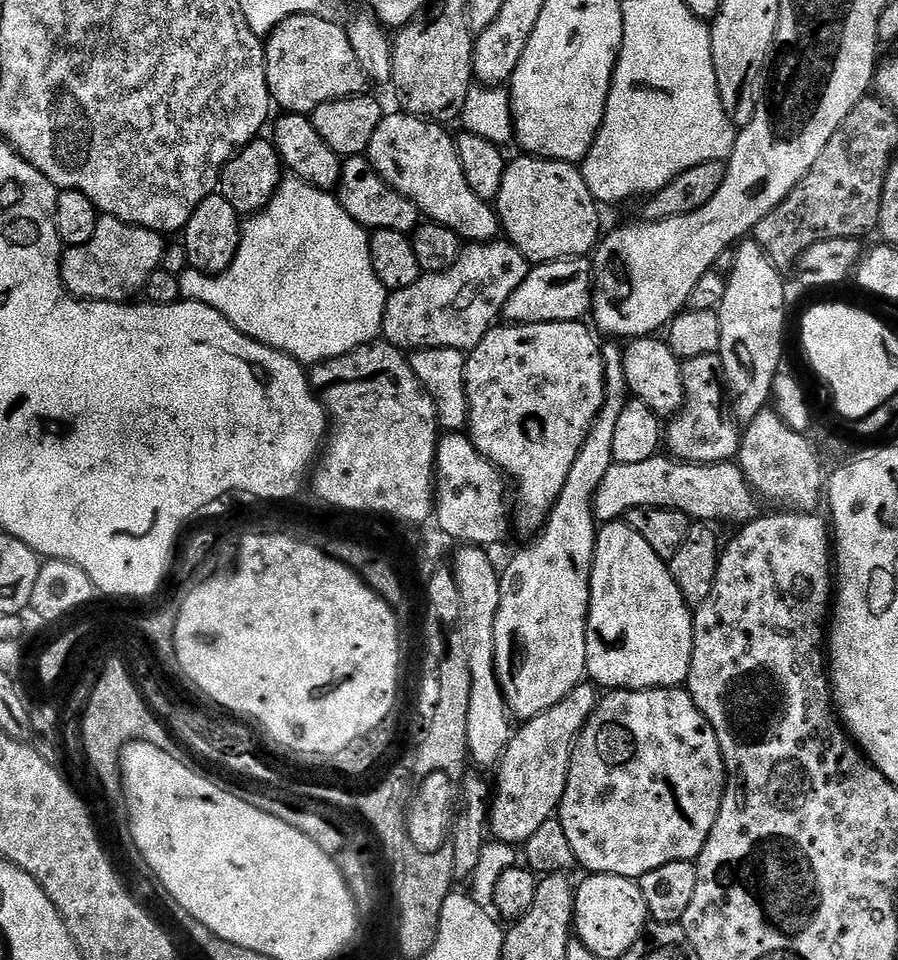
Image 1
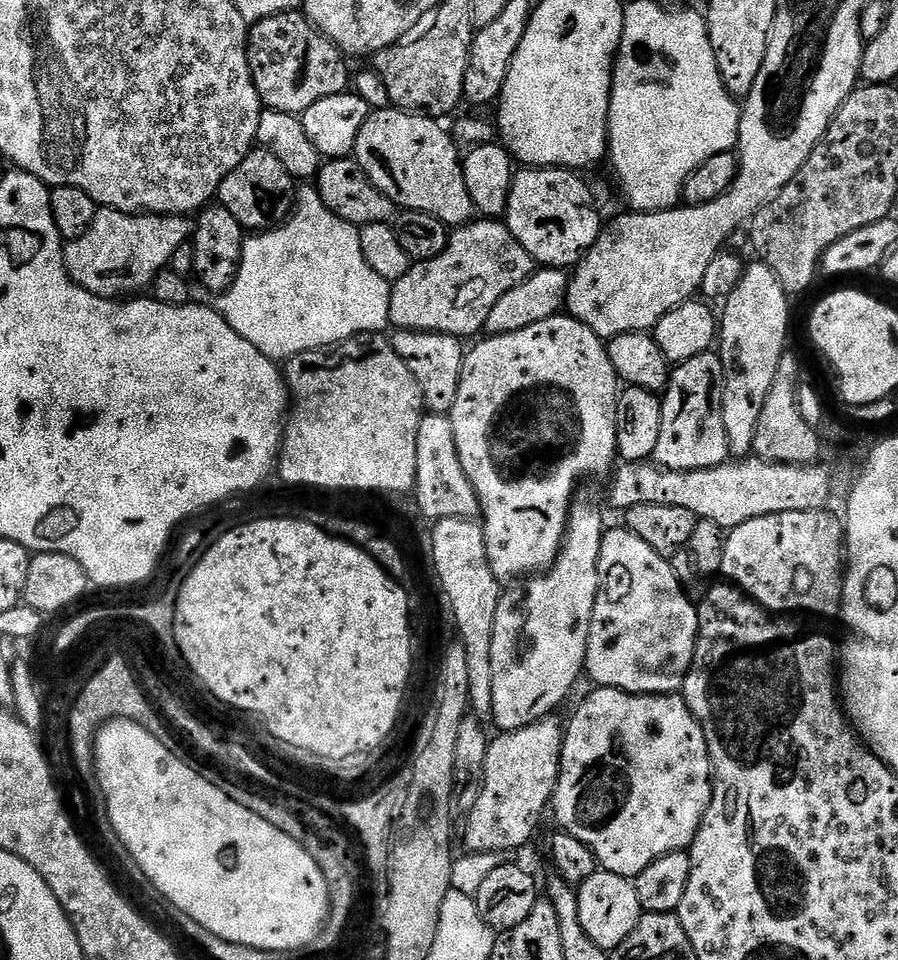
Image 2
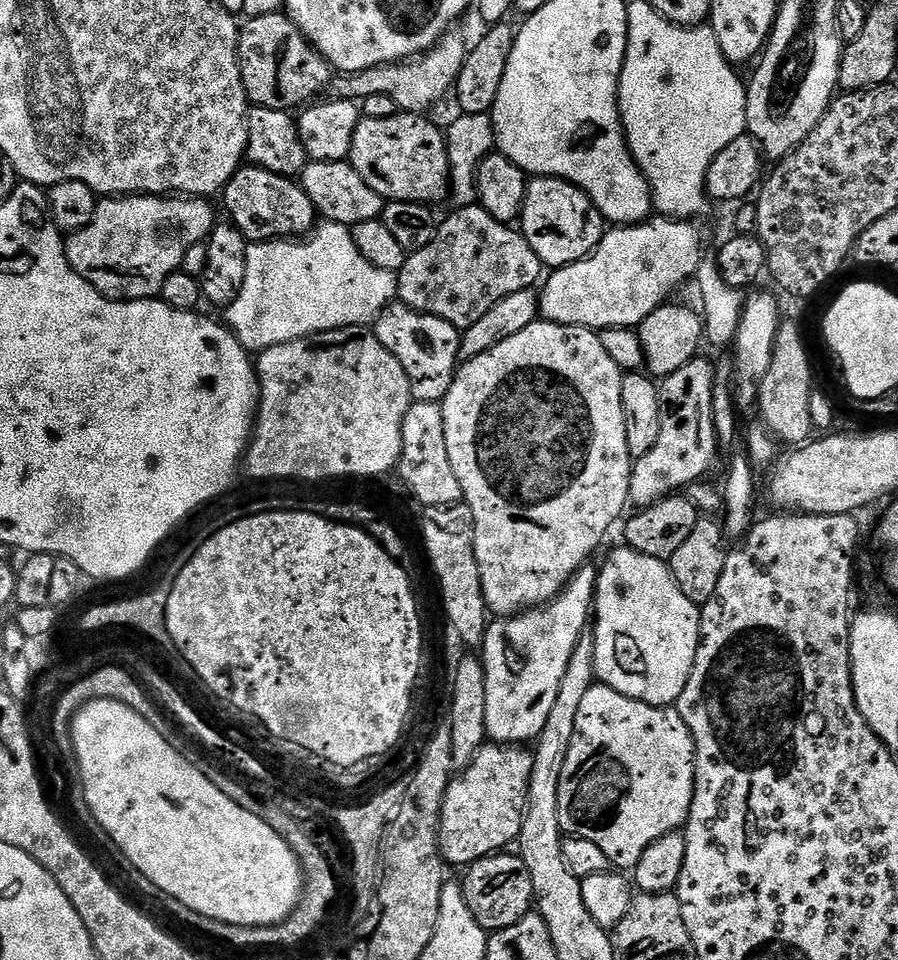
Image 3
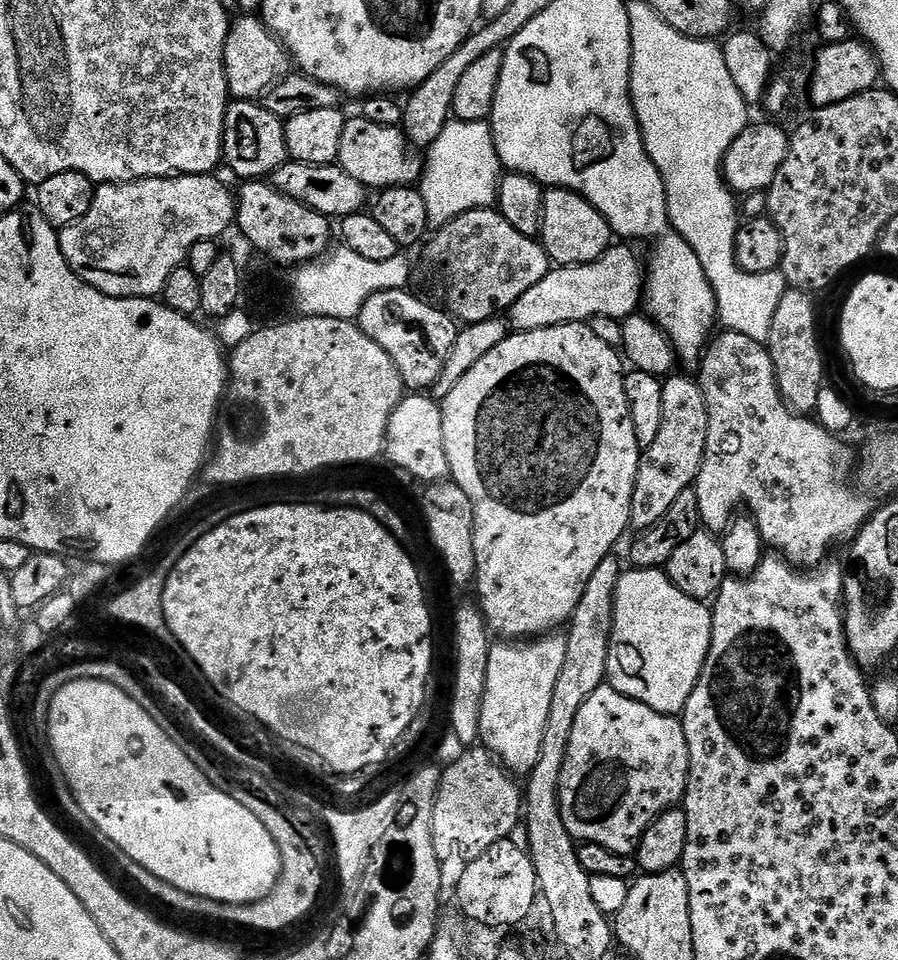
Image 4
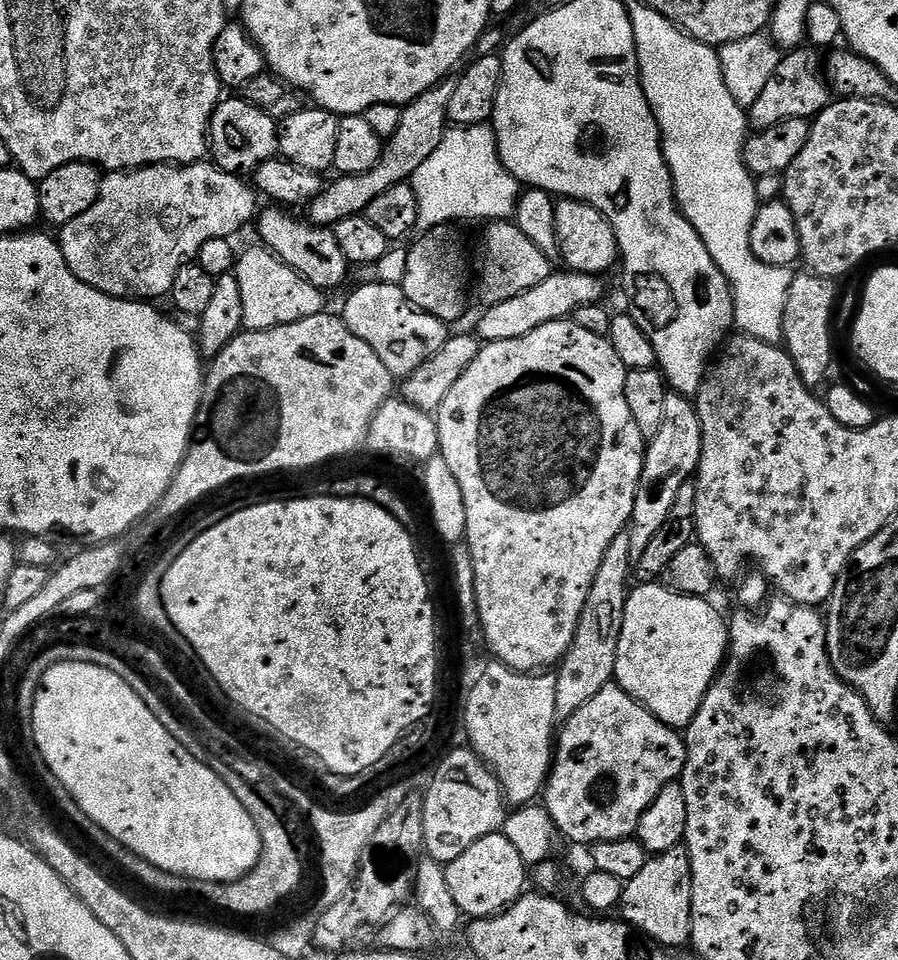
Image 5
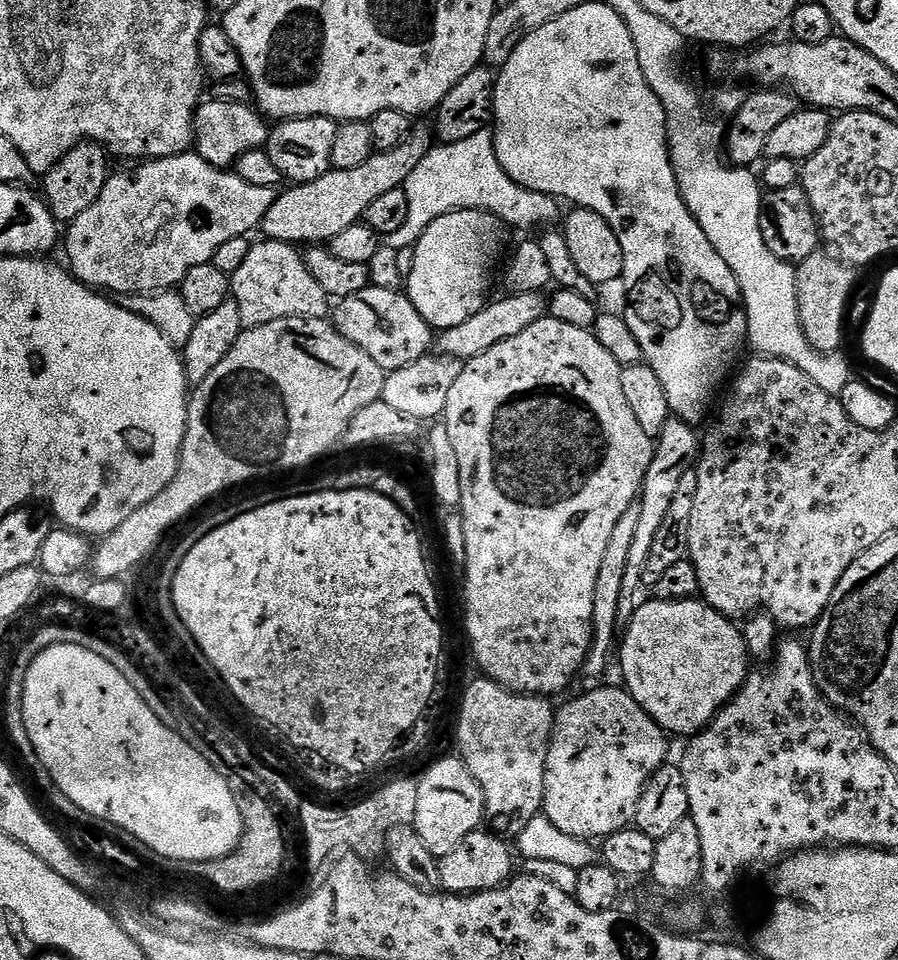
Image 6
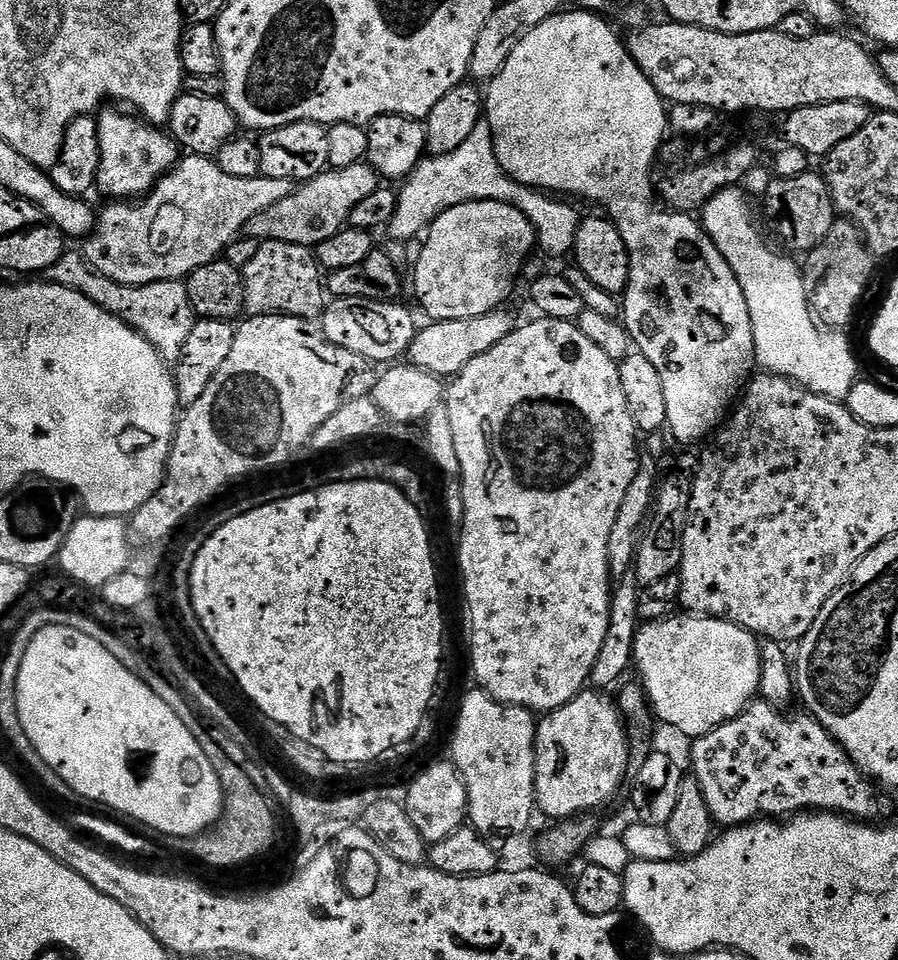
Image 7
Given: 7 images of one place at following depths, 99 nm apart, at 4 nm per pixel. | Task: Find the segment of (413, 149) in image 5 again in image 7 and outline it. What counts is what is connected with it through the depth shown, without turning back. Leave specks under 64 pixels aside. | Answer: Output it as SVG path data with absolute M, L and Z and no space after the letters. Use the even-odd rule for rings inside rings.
M367 162L325 170L312 180L293 187L292 192L282 198L282 202L274 202L274 206L254 214L254 218L244 224L243 235L260 241L296 243L298 246L315 249L317 244L326 242L326 238L334 238L334 234L338 234L347 225L350 210L374 194L374 190L381 187L381 184L381 177L377 176L372 165Z

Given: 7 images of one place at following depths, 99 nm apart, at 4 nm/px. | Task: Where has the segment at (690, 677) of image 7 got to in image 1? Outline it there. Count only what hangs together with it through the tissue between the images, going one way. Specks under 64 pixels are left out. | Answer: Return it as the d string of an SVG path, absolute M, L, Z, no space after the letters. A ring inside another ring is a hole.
M608 522L597 531L594 562L592 563L592 593L590 594L588 629L586 630L586 666L588 667L586 676L593 685L599 686L601 689L604 687L604 690L627 690L630 692L641 692L643 688L681 687L690 674L690 662L694 650L693 615L693 609L682 598L667 563L662 558L658 558L658 554L654 554L654 550L650 550L650 545L644 541L642 534L638 534L638 530L634 530L627 522Z

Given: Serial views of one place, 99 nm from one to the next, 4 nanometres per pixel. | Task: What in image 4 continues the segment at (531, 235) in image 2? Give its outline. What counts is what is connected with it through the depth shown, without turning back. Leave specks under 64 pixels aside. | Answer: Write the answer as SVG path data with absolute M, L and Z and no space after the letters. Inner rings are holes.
M548 188L542 202L540 235L549 261L556 266L589 264L614 244L612 227L598 214L596 207L584 196L571 192L568 188Z

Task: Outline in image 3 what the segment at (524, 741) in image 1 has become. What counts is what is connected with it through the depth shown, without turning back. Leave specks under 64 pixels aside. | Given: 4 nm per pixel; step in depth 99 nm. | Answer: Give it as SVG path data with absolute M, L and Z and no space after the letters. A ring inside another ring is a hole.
M495 742L485 743L480 753L472 759L472 765L463 769L448 784L448 789L442 802L442 810L438 813L440 820L439 855L443 856L449 865L477 864L482 858L503 853L507 844L515 845L520 838L524 811L528 805L530 776L532 774L533 753L520 746L509 746Z

